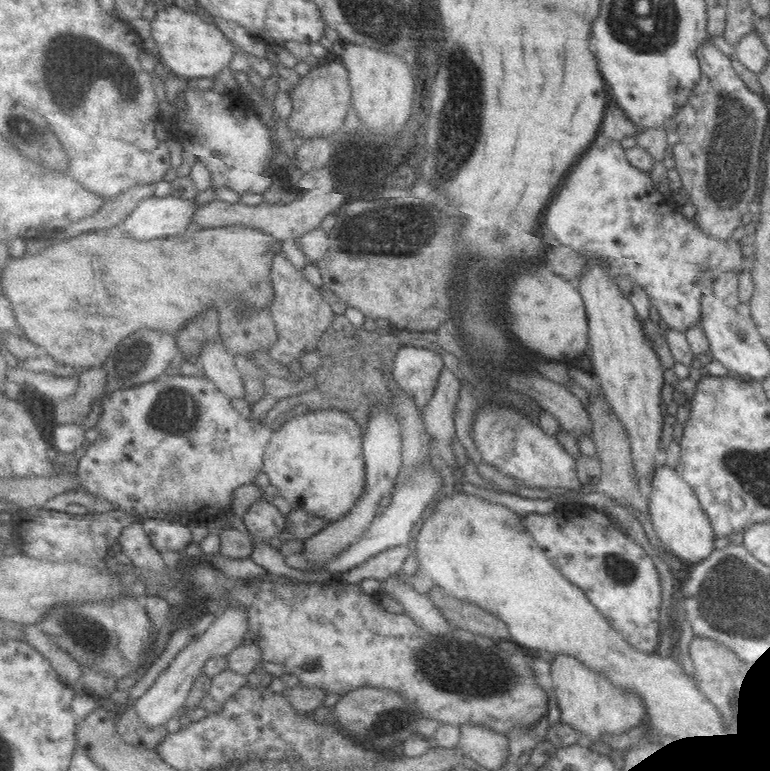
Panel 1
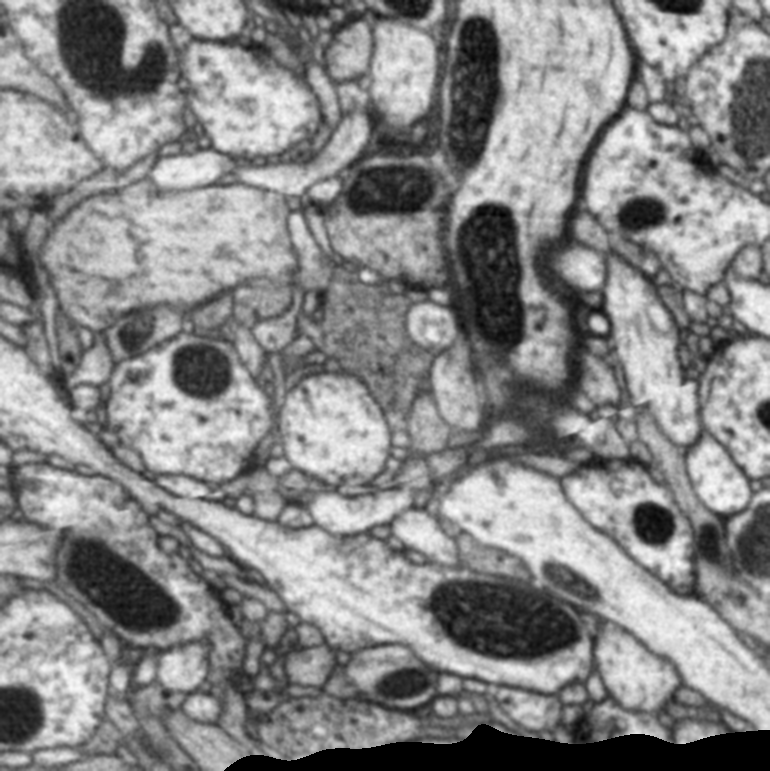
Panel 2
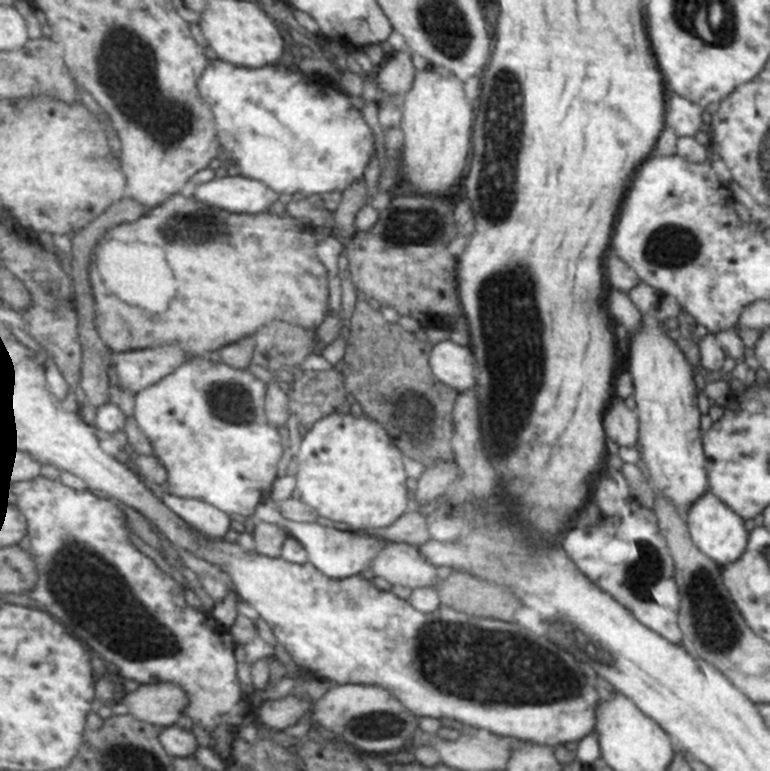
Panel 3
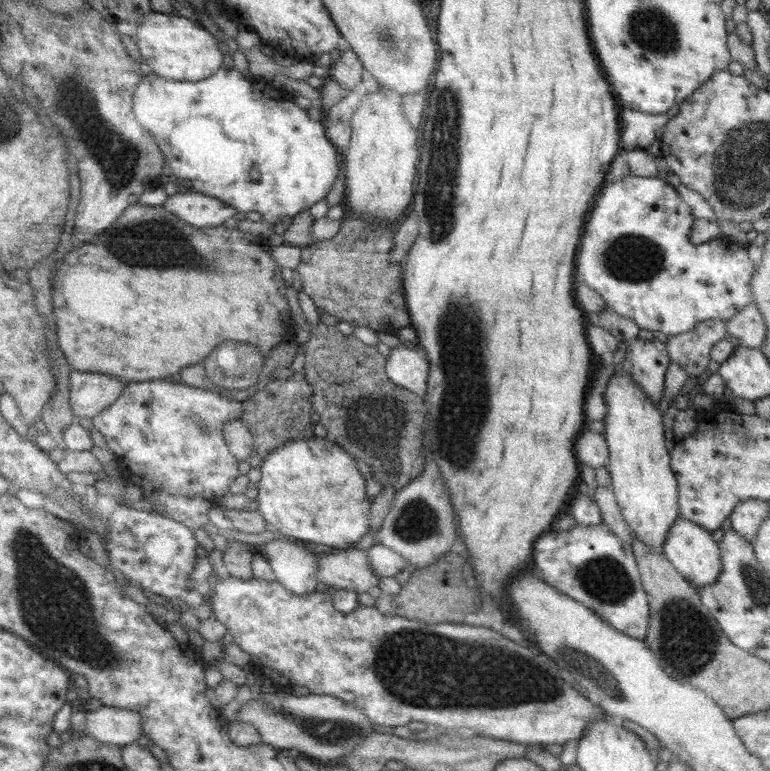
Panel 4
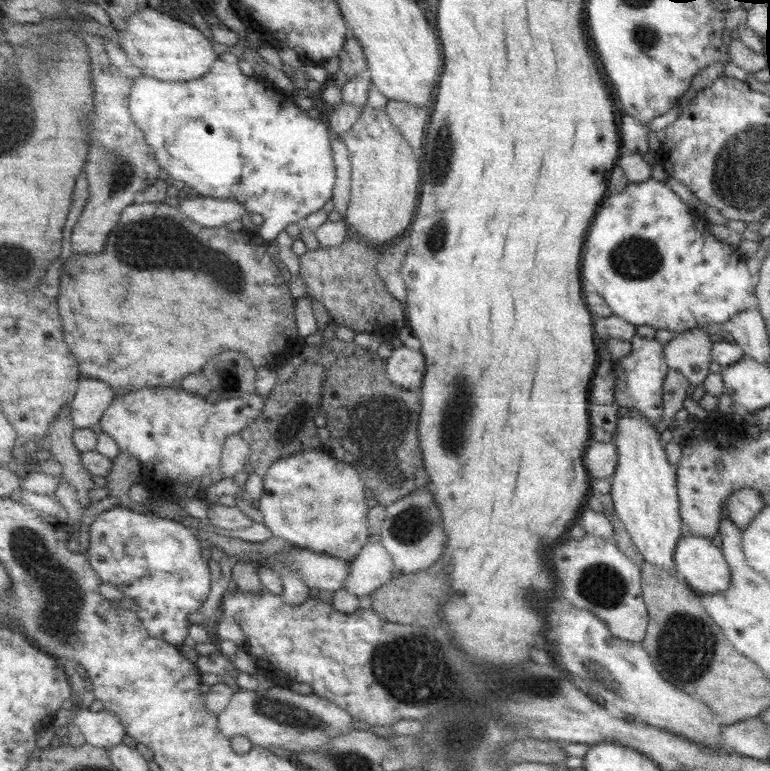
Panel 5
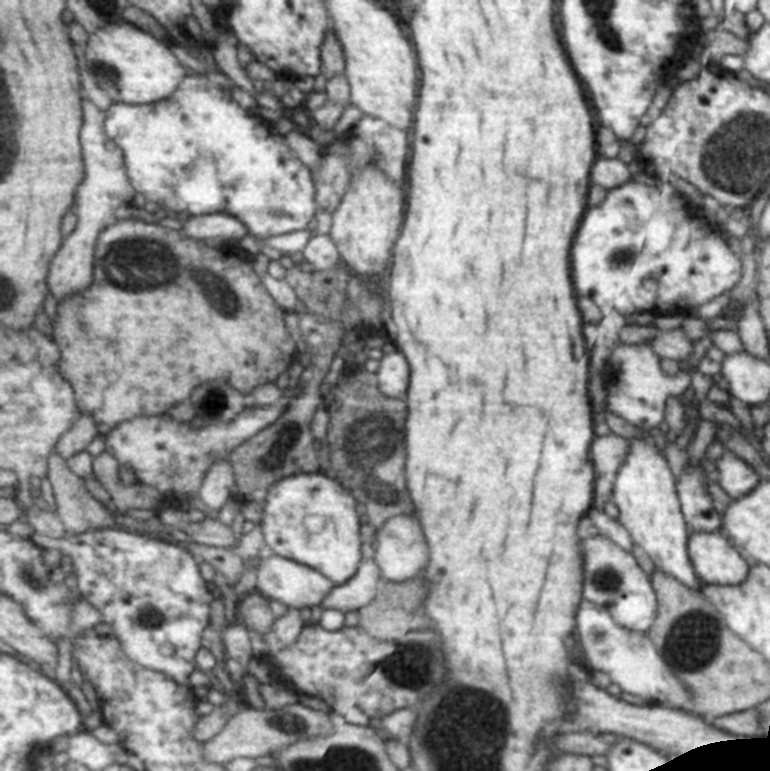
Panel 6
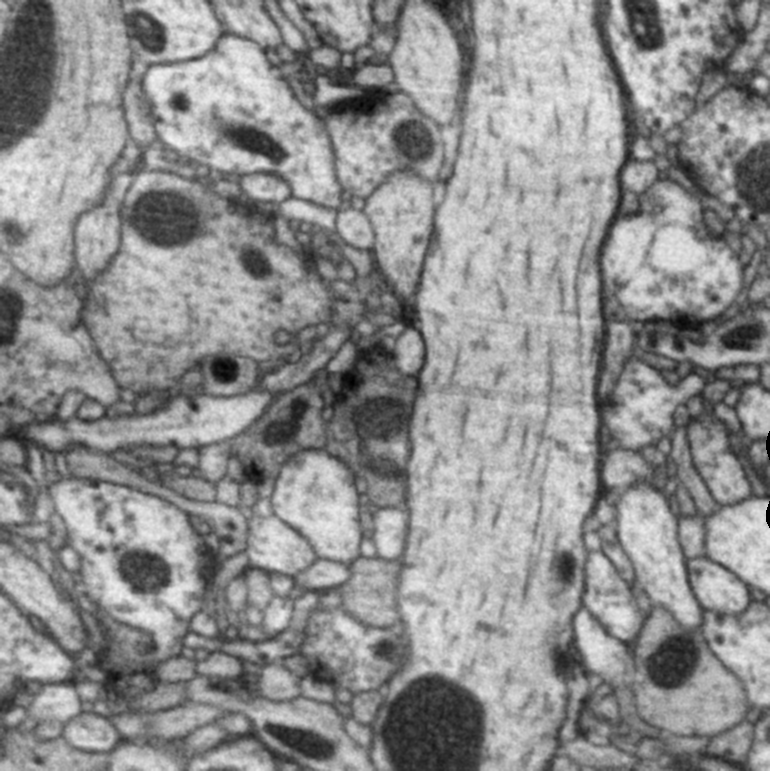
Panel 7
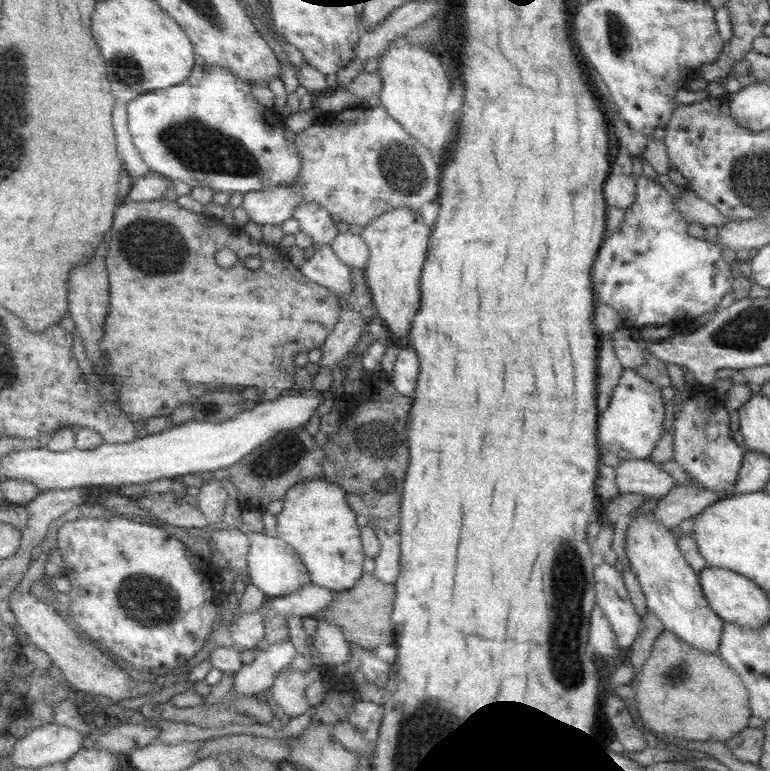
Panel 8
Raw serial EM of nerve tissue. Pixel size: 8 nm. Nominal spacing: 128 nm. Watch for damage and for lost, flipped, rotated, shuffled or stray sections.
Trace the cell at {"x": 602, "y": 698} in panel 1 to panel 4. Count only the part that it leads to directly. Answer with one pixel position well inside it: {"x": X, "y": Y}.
{"x": 615, "y": 759}

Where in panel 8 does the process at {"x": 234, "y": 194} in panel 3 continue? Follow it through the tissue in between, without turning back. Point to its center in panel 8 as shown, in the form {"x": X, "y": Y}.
{"x": 358, "y": 163}

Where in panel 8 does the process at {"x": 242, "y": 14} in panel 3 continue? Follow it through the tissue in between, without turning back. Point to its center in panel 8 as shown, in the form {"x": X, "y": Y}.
{"x": 147, "y": 50}

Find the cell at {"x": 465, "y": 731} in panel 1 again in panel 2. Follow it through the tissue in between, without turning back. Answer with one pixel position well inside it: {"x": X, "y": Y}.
{"x": 534, "y": 712}

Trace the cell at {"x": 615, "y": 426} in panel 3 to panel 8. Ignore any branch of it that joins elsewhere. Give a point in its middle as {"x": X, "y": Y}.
{"x": 637, "y": 477}

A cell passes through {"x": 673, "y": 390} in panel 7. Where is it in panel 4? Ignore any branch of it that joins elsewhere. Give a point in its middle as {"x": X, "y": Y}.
{"x": 647, "y": 361}

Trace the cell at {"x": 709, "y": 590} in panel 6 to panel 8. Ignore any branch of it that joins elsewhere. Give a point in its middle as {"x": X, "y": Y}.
{"x": 769, "y": 662}

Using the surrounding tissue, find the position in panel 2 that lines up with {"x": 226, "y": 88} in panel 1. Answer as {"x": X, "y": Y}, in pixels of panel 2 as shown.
{"x": 250, "y": 48}

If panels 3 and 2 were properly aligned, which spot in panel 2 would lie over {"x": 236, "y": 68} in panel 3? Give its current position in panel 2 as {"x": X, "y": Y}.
{"x": 198, "y": 42}

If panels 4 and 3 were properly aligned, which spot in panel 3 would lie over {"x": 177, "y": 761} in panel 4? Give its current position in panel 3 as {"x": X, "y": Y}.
{"x": 204, "y": 746}

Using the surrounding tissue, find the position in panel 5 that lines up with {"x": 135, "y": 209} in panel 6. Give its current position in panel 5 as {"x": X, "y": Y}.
{"x": 153, "y": 189}

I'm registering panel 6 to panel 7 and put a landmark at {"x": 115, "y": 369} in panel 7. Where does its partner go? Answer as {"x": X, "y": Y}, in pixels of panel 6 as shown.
{"x": 102, "y": 419}

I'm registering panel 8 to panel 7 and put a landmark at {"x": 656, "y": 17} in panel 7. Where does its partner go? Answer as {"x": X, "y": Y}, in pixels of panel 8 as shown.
{"x": 635, "y": 21}

